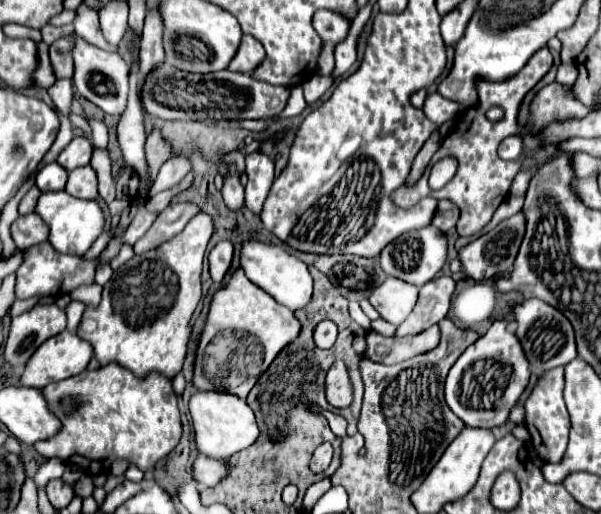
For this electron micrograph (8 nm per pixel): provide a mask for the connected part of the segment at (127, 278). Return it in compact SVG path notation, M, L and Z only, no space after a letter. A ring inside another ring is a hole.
M197 213L181 233L157 249L135 255L113 273L111 281L103 285L99 307L87 307L77 327L77 335L93 345L101 365L115 361L139 377L149 371L175 377L181 371L191 331L189 319L201 299L203 255L211 235L213 219Z

